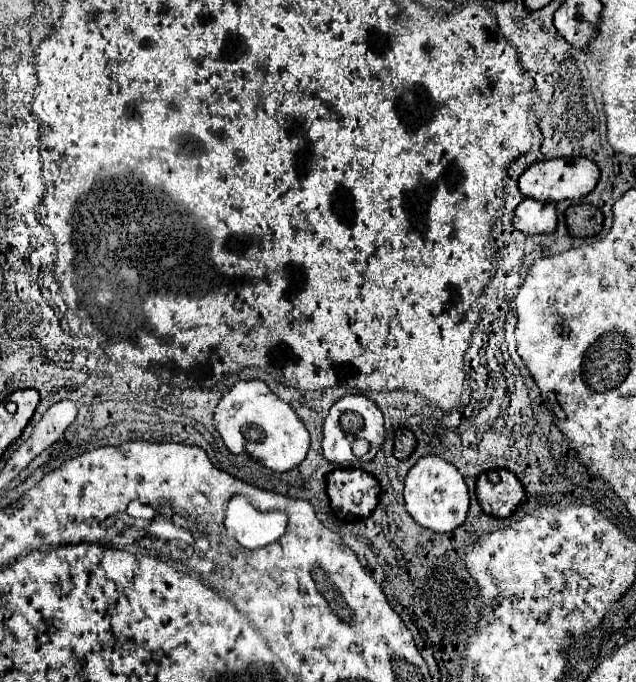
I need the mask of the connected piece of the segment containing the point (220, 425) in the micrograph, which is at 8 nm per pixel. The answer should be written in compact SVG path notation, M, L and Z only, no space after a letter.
M262 380L238 382L216 406L214 426L232 454L248 454L262 460L274 472L296 468L310 450L310 436L304 422Z

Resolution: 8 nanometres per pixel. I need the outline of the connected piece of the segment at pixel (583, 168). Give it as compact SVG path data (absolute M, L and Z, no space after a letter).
M556 158L556 160L544 160L532 164L522 176L520 176L520 194L524 198L540 200L540 202L560 202L568 198L582 198L590 194L598 182L600 170L596 164L588 158Z

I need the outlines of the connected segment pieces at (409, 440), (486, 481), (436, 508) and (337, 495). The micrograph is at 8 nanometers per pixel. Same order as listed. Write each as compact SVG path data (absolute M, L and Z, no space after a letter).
M398 428L394 438L394 456L398 460L406 460L416 448L416 438L408 428Z
M490 470L478 478L476 494L482 510L494 518L508 518L526 502L520 480L508 470Z
M424 456L410 468L404 484L406 510L422 528L444 534L464 524L470 496L464 478L452 464L448 464L440 456Z
M346 468L346 470L334 470L334 472L328 474L330 506L332 506L338 520L348 520L348 516L368 518L374 512L376 504L378 504L378 494L380 494L378 480L372 474L364 472L364 470Z

